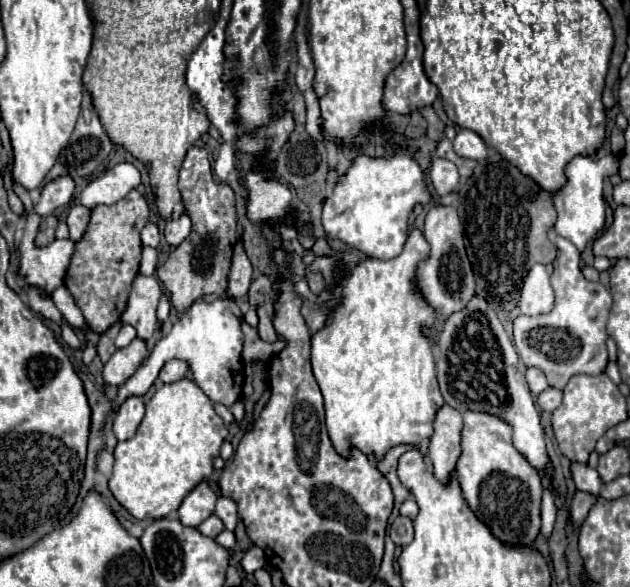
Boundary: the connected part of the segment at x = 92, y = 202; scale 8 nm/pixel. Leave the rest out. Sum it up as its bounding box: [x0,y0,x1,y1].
[80,164,140,210]

